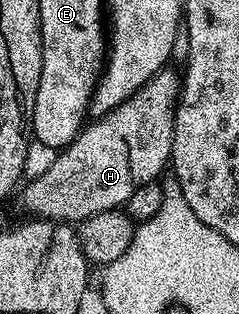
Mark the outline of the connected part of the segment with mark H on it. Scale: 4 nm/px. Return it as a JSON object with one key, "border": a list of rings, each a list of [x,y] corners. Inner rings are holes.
{"border":[[[172,68],[162,69],[145,86],[138,88],[138,92],[130,96],[130,100],[118,104],[118,108],[114,108],[109,114],[92,120],[96,122],[89,121],[79,136],[57,153],[54,164],[50,164],[50,172],[23,183],[24,210],[28,213],[25,215],[49,222],[79,224],[98,212],[123,207],[138,188],[157,181],[171,161],[176,104],[180,100],[181,89],[181,75],[177,71],[175,74]]]}

